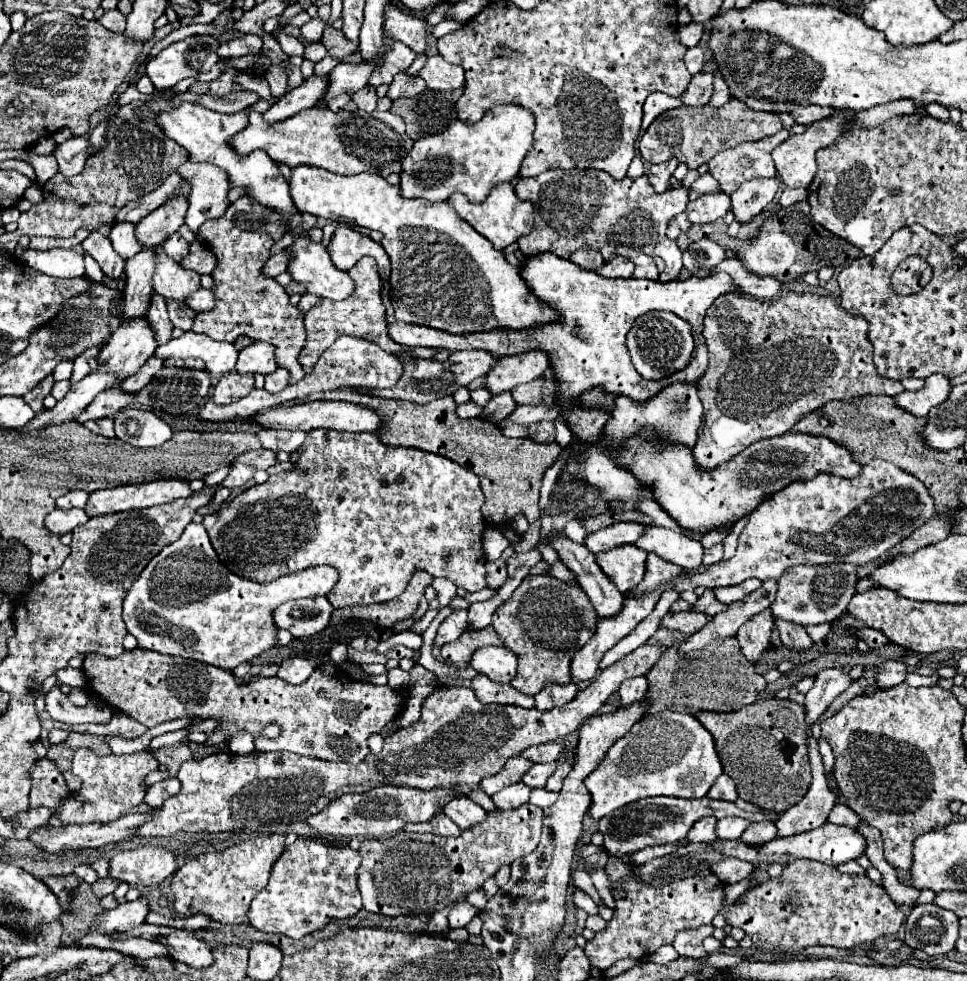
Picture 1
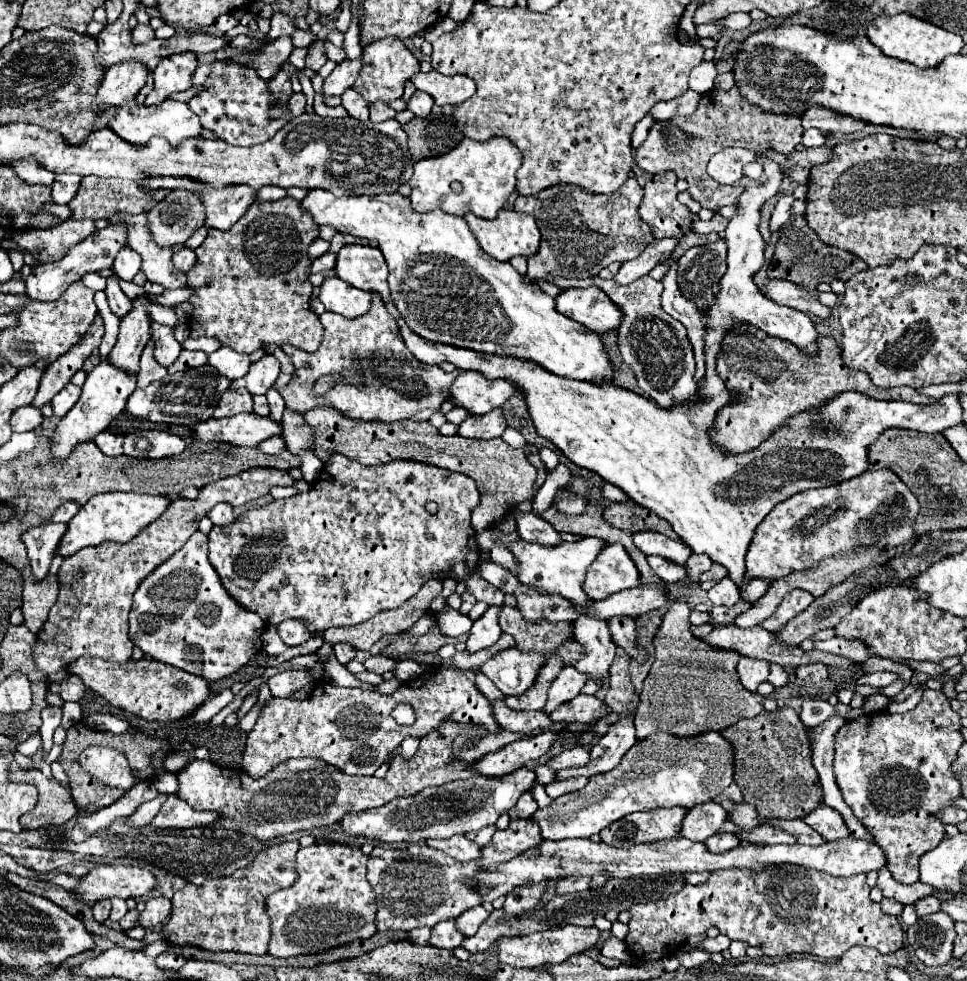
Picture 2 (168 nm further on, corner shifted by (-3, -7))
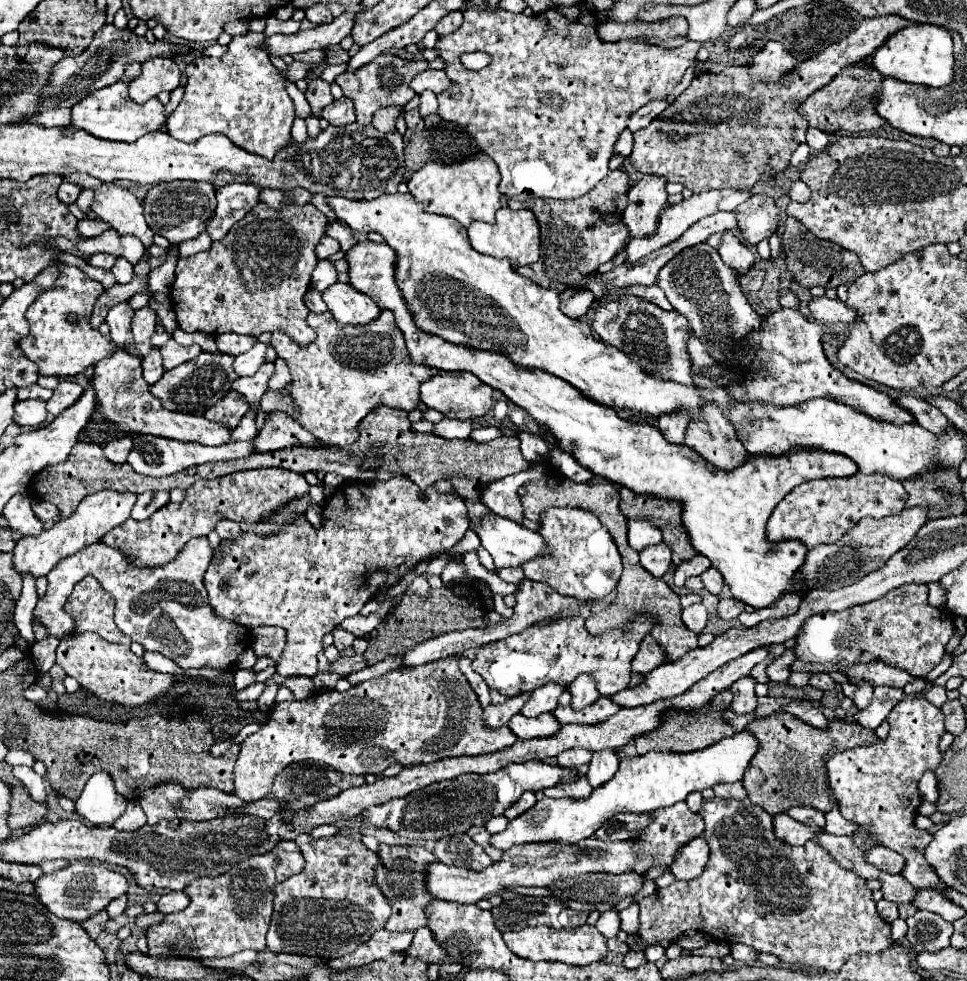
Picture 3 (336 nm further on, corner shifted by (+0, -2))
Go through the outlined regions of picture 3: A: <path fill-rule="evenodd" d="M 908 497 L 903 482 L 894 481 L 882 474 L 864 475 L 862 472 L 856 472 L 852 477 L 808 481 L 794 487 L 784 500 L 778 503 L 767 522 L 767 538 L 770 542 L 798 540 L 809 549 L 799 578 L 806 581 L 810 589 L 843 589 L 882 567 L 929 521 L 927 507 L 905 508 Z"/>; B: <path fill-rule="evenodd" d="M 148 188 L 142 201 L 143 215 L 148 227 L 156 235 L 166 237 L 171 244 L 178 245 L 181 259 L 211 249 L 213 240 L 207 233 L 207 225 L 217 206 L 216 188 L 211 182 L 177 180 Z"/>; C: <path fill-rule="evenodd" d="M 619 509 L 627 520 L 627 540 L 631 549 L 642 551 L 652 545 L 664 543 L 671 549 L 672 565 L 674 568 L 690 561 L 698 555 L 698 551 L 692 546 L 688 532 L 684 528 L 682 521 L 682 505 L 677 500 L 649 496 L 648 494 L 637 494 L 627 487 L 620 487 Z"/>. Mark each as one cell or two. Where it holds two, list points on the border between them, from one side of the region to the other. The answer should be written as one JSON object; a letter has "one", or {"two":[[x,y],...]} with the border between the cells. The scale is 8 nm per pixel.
{"A":{"two":[[905,508],[887,516],[863,517],[835,541],[818,544],[809,550]]},"B":{"two":[[206,231],[204,230],[195,238],[183,240],[178,245]]},"C":{"two":[[627,520],[649,520],[660,530],[663,539]]}}

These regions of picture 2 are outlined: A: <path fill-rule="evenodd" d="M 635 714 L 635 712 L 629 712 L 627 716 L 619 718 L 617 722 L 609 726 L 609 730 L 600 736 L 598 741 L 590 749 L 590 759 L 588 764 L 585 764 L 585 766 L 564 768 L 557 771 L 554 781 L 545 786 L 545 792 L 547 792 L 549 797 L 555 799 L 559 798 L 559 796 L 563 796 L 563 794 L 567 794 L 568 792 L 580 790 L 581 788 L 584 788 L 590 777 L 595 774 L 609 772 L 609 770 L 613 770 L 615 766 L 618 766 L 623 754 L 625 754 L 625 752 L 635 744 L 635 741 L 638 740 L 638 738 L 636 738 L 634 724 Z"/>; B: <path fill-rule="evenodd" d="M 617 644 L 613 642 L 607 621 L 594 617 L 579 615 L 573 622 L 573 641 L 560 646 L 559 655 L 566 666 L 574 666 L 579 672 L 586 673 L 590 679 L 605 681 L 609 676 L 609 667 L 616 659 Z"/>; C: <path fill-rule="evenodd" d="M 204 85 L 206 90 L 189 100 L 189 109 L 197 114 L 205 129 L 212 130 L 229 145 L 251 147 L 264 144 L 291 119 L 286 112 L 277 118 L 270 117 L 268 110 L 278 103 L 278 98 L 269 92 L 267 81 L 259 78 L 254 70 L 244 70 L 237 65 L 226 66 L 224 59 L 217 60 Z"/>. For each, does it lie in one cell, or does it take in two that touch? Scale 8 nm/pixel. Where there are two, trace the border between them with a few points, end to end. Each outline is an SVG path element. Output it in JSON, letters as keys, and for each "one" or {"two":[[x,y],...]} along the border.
{"A":{"two":[[586,780],[584,778],[575,778],[554,781]]},"B":{"two":[[573,640],[576,641],[582,651],[580,658],[574,665]]},"C":"one"}

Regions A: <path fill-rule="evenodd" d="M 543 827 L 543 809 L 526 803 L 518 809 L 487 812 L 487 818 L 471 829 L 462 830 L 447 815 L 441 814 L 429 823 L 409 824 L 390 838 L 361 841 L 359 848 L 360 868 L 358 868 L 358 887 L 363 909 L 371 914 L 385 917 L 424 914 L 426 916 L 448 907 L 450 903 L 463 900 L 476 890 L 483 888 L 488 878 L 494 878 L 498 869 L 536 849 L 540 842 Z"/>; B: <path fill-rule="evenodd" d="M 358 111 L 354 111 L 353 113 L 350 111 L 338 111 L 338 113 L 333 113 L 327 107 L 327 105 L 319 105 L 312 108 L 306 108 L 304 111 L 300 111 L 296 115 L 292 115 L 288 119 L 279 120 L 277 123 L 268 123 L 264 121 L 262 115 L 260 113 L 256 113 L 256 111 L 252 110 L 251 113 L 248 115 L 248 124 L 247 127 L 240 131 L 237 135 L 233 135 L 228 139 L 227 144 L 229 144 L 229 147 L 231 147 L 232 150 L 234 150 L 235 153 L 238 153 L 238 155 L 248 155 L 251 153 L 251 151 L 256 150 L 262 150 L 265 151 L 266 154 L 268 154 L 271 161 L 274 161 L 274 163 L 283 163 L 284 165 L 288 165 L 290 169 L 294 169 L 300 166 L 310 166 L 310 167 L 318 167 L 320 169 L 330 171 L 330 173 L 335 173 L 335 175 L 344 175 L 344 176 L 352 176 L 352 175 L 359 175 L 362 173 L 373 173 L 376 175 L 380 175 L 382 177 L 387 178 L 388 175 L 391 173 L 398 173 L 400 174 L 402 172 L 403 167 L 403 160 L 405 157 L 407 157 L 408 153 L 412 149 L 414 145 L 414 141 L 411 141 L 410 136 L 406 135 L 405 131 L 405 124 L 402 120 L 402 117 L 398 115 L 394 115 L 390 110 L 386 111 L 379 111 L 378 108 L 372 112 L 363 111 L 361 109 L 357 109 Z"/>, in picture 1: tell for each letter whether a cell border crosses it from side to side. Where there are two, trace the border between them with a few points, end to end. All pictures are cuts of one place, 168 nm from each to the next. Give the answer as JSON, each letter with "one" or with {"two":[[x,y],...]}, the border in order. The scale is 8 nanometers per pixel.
{"A":{"two":[[405,830],[440,834],[443,837],[457,837],[462,830]]},"B":"one"}

